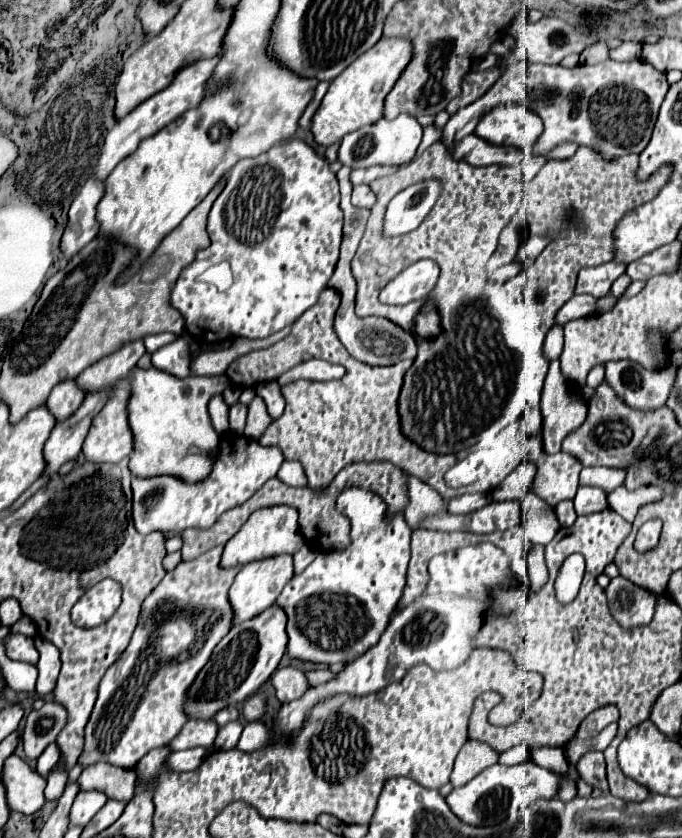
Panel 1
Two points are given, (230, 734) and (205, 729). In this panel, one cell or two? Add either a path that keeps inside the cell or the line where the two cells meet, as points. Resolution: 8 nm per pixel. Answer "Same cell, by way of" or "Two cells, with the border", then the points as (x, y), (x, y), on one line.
Two cells, with the border (214, 750), (214, 743), (220, 728)

